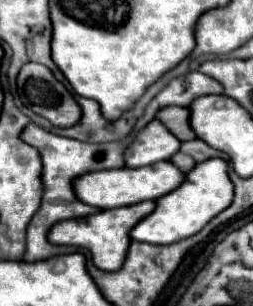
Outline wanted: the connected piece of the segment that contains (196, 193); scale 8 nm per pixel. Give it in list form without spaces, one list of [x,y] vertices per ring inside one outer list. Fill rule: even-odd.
[[[207,159],[195,165],[191,173],[185,173],[183,185],[173,189],[171,193],[159,197],[155,201],[155,209],[151,215],[143,217],[133,229],[131,239],[153,243],[153,245],[169,245],[199,233],[215,215],[227,209],[233,201],[233,183],[227,175],[227,161],[223,159]]]

